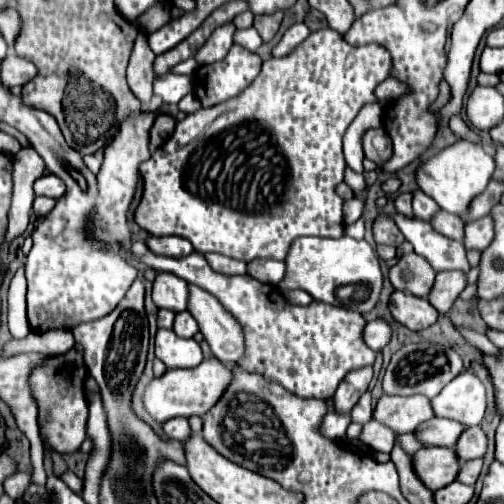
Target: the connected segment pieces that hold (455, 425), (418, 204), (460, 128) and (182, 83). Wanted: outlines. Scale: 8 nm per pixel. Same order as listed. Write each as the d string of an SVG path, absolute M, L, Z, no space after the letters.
M434 418L430 424L422 424L422 428L416 430L418 438L424 442L424 446L456 446L460 434L466 430L464 424L450 418Z
M414 192L414 216L424 220L424 222L432 222L432 218L440 212L438 204L434 204L434 200L430 200L430 196L426 196L424 192Z
M453 116L449 123L450 129L460 139L466 140L468 136L472 136L472 128L459 116Z
M168 74L154 80L154 94L158 94L166 104L178 104L192 90L192 78L180 74Z

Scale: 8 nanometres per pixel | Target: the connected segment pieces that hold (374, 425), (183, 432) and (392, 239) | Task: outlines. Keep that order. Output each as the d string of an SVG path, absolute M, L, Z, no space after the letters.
M372 418L370 422L364 424L364 430L362 430L360 440L362 440L364 444L368 444L372 450L390 452L392 446L394 446L396 434L394 434L388 426L384 426L384 424L378 422L376 418Z
M174 418L174 420L168 420L164 426L164 434L170 438L170 440L186 440L186 436L190 436L190 426L188 426L188 420L186 418Z
M378 216L374 222L374 240L376 244L388 244L398 248L404 242L402 232L398 232L398 226L388 216Z

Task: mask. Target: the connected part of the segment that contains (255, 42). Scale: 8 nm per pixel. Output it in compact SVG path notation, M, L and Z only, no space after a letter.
M256 28L238 30L238 32L236 32L236 38L234 38L234 42L236 42L236 44L240 44L240 46L244 46L244 48L248 48L250 52L256 52L256 50L258 50L258 48L264 44Z

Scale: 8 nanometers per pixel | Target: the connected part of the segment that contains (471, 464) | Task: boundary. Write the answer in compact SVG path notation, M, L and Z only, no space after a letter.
M482 458L462 462L462 472L458 472L458 482L476 484L476 480L478 480L478 476L480 476L480 470L482 470L482 464L484 464Z

